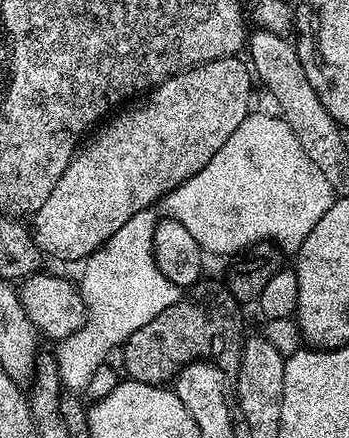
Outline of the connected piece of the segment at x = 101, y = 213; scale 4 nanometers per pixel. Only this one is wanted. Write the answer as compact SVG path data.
M234 57L231 59L207 61L203 65L192 67L190 71L184 71L160 83L158 87L148 92L147 97L140 100L142 103L138 107L126 106L124 109L118 110L108 121L102 122L78 146L73 160L69 162L67 169L63 173L63 177L59 177L55 189L51 189L51 195L47 197L47 201L43 201L43 207L31 217L31 223L33 223L31 234L35 242L37 242L39 250L46 256L54 255L57 259L78 259L78 261L84 261L90 255L94 255L110 237L115 233L119 233L119 229L123 229L123 225L127 225L127 221L131 221L131 217L135 217L135 213L150 210L154 206L152 203L160 204L170 191L174 191L183 181L187 181L192 175L199 173L199 169L203 169L203 165L207 165L211 161L211 157L215 157L215 153L219 153L219 149L223 149L223 145L227 145L227 141L235 133L235 129L239 129L239 125L243 125L243 121L251 113L249 102L253 99L253 83L255 87L254 72L244 58Z

